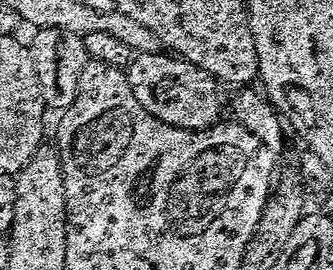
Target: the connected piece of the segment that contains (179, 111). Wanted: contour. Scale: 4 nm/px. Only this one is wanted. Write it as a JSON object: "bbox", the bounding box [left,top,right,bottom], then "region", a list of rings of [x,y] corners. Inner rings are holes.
{"bbox":[127,51,221,129],"region":[[[165,51],[138,53],[127,66],[129,86],[148,113],[180,129],[207,129],[218,124],[221,113],[219,82],[190,61]]]}

